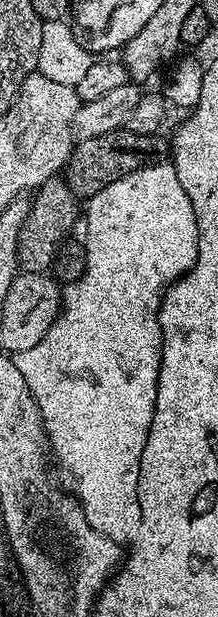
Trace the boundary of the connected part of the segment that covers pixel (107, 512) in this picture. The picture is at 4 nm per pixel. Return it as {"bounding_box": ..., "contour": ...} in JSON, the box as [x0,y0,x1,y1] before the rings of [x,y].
{"bounding_box":[18,161,198,541],"contour":[[[152,161],[137,168],[136,171],[128,171],[120,179],[107,184],[106,189],[91,195],[87,203],[88,232],[84,235],[84,272],[81,273],[80,279],[74,280],[69,287],[63,288],[60,316],[53,321],[52,328],[35,345],[19,352],[18,364],[28,386],[28,394],[40,410],[51,450],[55,458],[56,455],[60,458],[61,465],[72,474],[72,479],[76,482],[74,494],[88,515],[87,526],[110,539],[124,541],[136,534],[136,526],[140,524],[138,477],[142,449],[146,445],[146,437],[150,433],[156,408],[160,354],[164,344],[164,338],[160,332],[160,301],[165,290],[183,277],[194,265],[198,257],[198,225],[194,217],[194,205],[190,205],[190,197],[186,197],[186,189],[182,189],[182,181],[178,181],[178,173],[168,161]]]}

